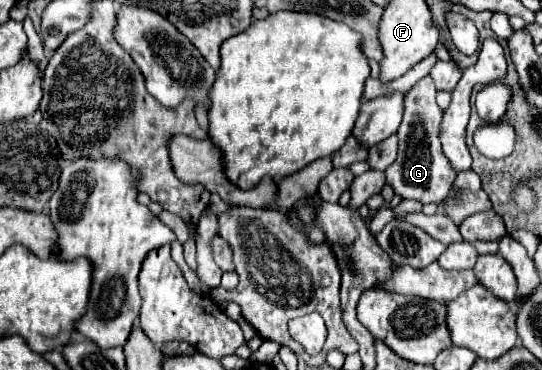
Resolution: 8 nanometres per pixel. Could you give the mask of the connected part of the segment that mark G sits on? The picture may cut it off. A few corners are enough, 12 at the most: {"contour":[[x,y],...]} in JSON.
{"contour":[[431,77],[405,95],[387,185],[423,205],[445,201],[455,171],[439,143]]}

